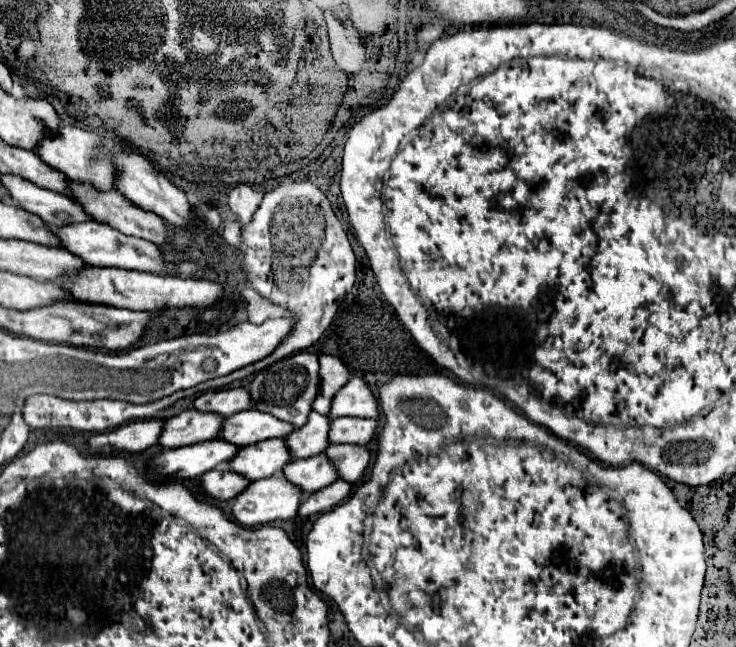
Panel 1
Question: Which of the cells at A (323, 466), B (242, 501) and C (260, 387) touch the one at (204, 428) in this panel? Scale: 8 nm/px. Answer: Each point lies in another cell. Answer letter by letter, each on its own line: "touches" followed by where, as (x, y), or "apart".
A: apart
B: apart
C: apart

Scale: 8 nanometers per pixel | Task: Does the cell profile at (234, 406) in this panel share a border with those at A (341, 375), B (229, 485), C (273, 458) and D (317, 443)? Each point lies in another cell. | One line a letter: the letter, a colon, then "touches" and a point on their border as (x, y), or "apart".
A: apart
B: apart
C: apart
D: apart

